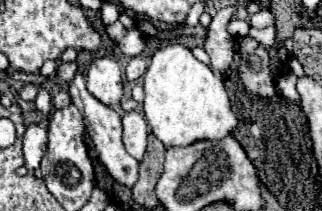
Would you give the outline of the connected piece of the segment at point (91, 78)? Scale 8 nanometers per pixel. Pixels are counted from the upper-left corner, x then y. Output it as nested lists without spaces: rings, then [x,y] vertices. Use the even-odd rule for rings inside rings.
[[[96,58],[86,72],[88,92],[98,98],[102,104],[116,106],[122,100],[124,78],[122,68],[114,58]]]

